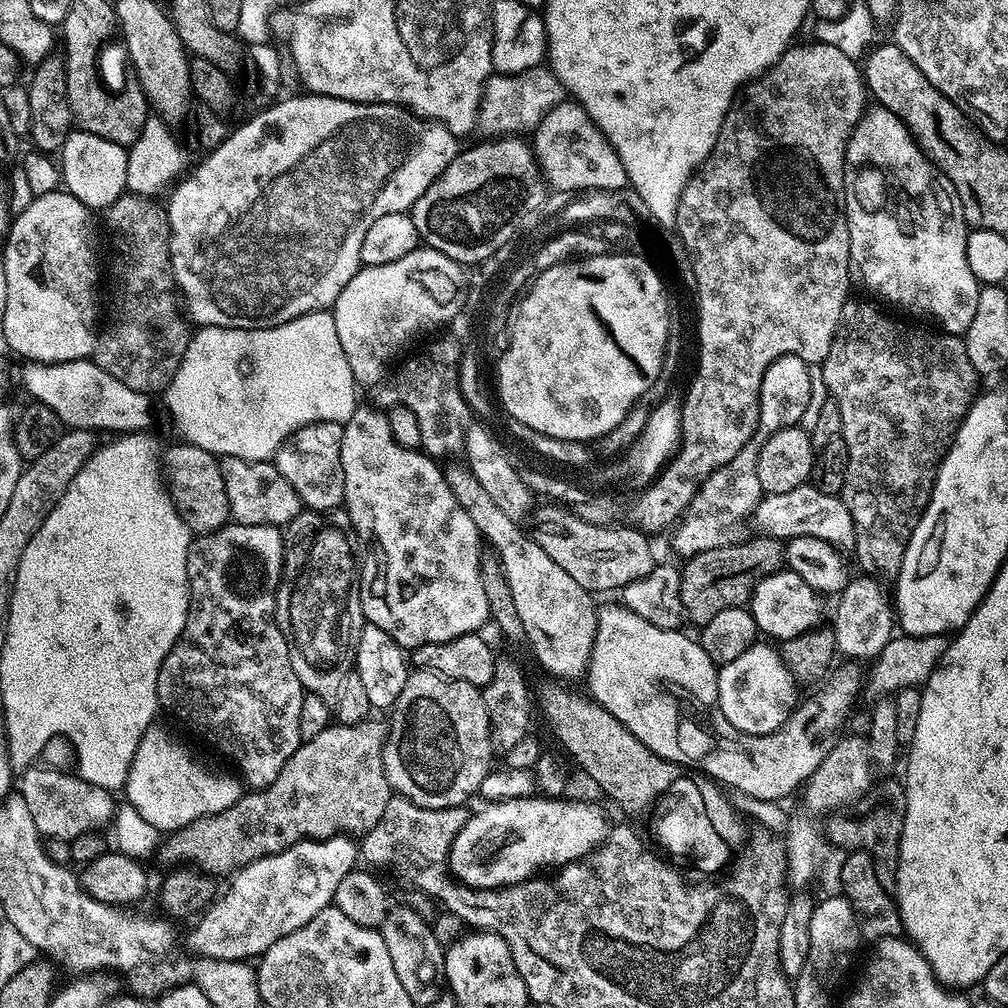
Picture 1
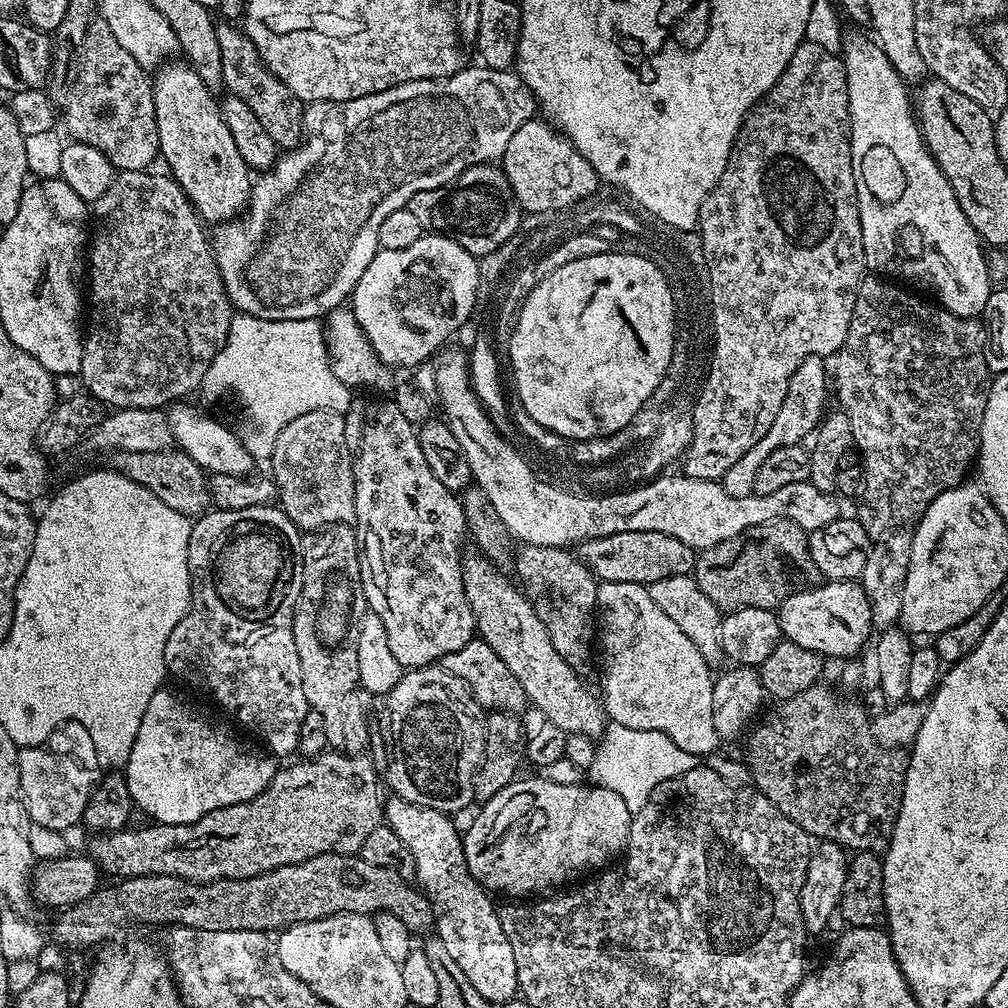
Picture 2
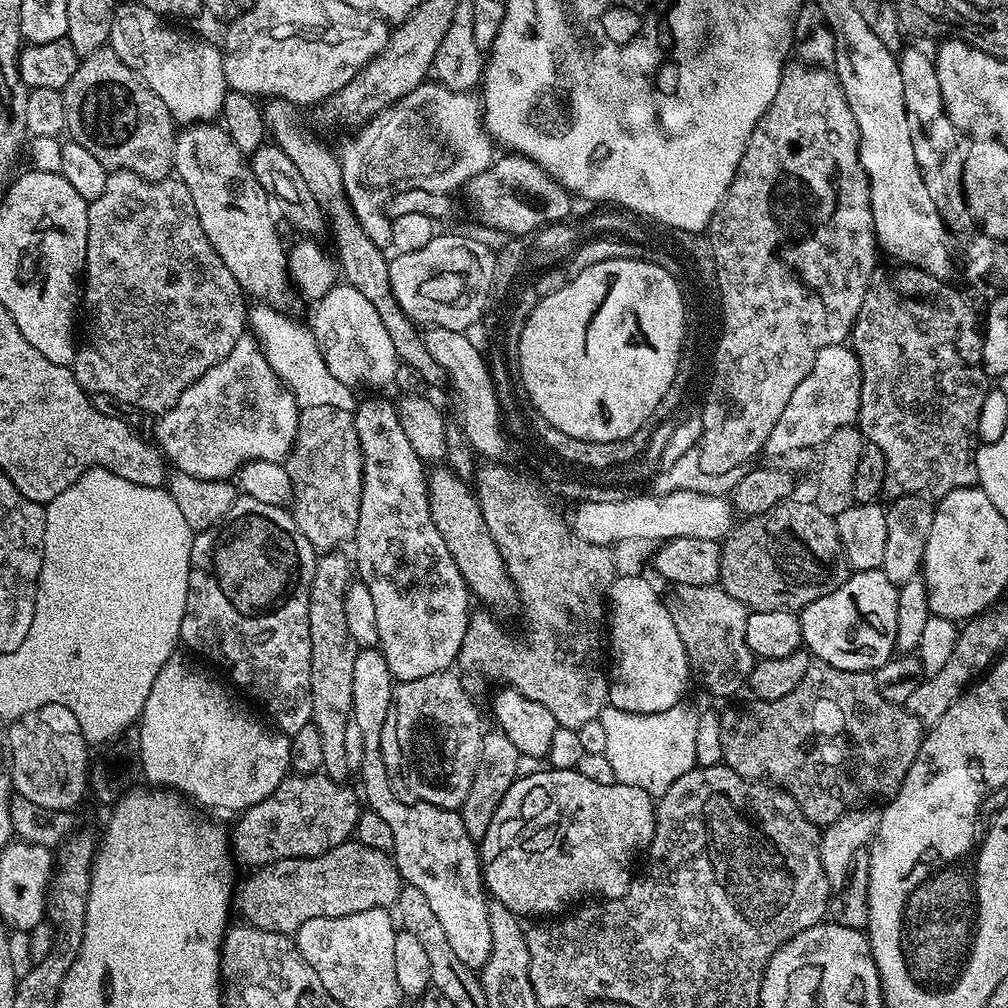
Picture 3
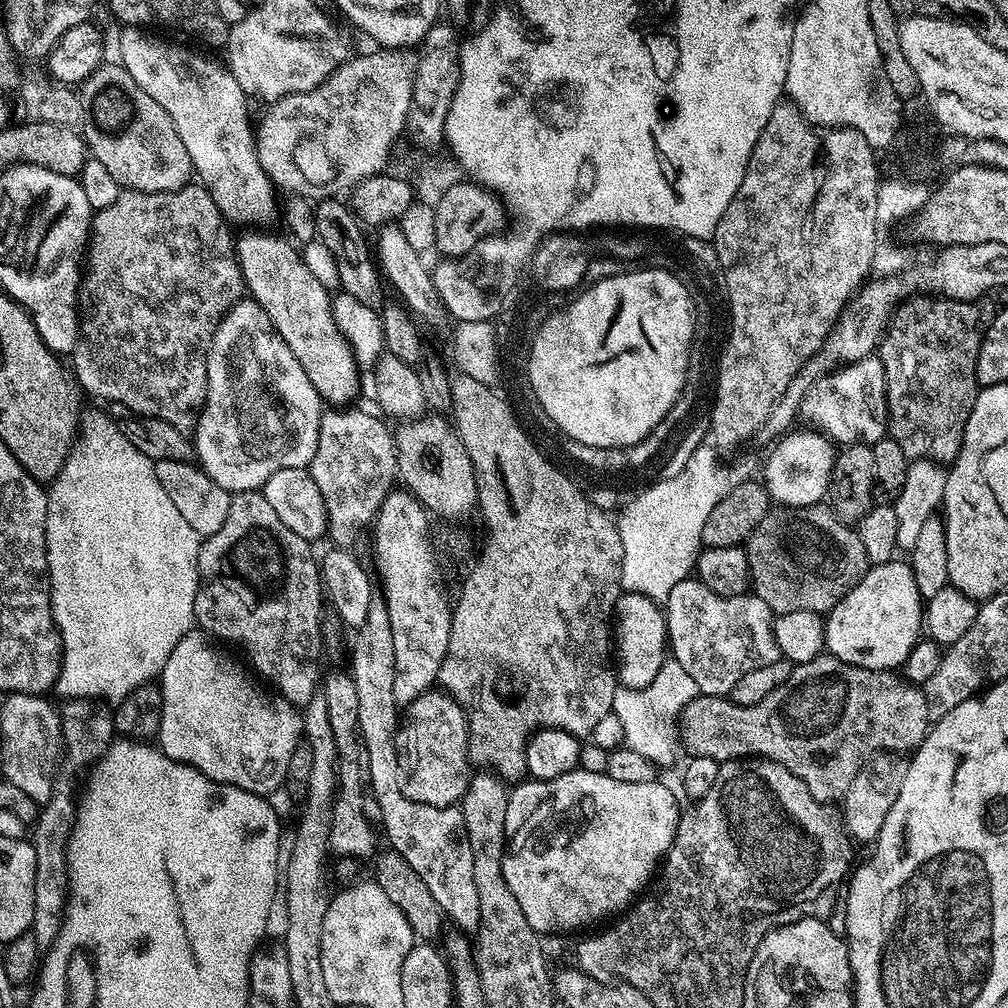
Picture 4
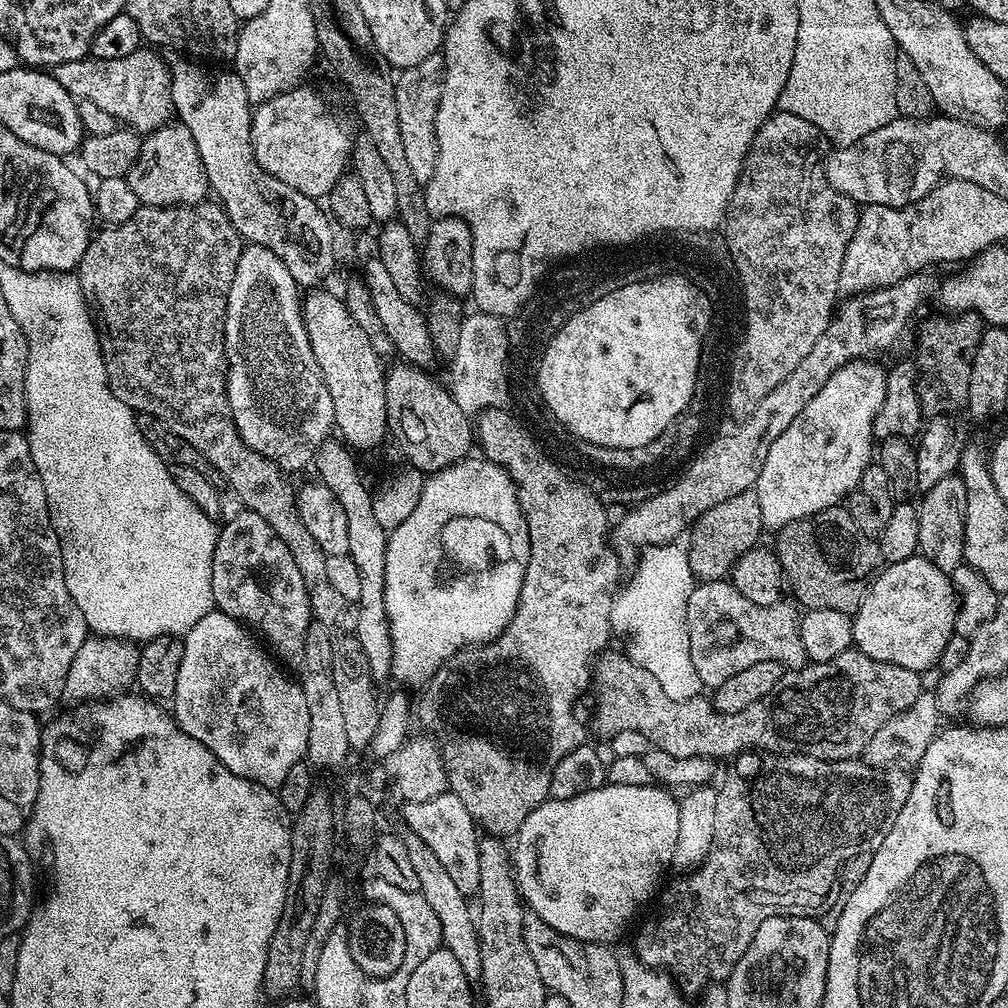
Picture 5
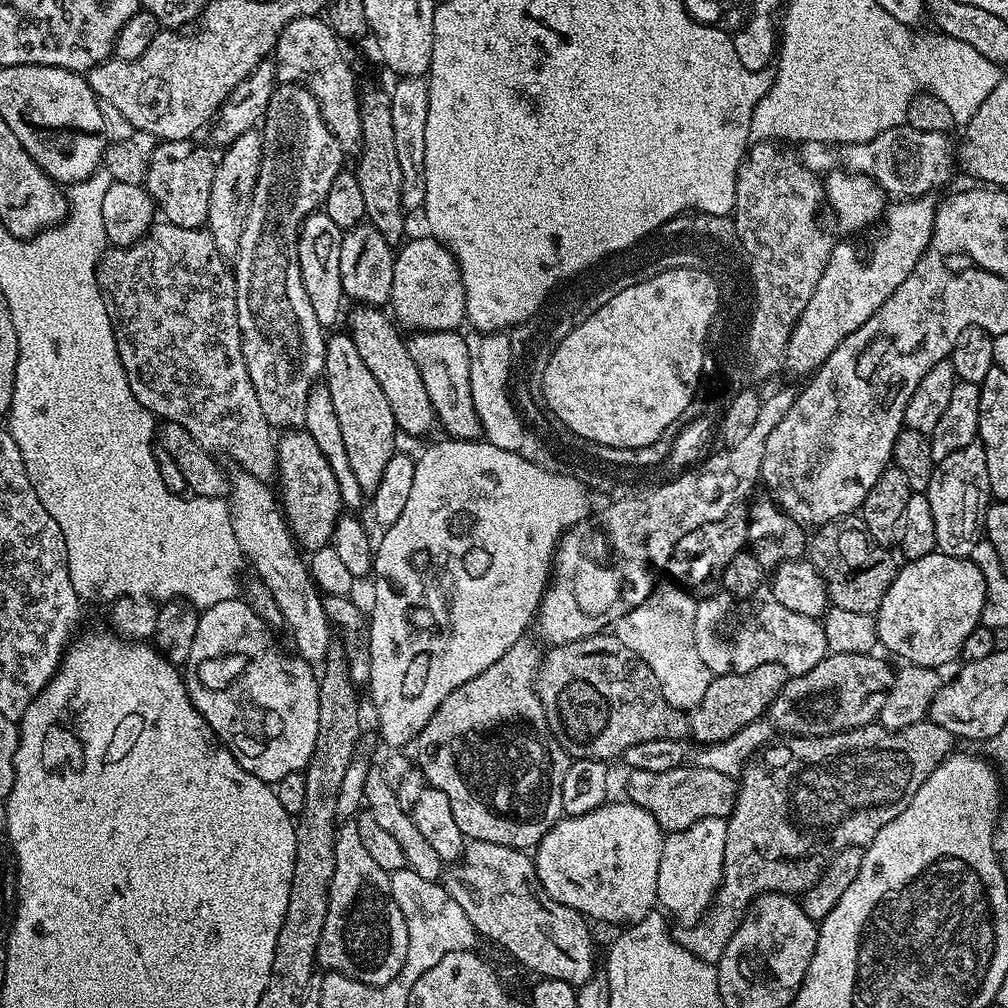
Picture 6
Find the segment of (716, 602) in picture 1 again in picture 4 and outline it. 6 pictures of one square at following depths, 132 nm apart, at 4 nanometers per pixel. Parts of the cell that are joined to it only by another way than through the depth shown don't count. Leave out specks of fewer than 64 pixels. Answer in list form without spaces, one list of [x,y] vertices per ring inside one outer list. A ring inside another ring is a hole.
[[[812,504],[808,508],[773,507],[749,534],[746,551],[751,591],[770,606],[773,614],[790,614],[800,610],[827,614],[867,574],[870,567],[859,531],[820,504]]]

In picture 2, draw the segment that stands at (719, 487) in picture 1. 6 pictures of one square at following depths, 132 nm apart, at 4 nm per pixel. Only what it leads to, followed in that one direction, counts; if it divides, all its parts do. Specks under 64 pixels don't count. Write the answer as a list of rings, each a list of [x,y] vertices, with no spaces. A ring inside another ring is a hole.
[[[811,356],[802,362],[802,366],[790,380],[788,393],[782,402],[782,410],[778,410],[778,418],[774,418],[770,430],[766,430],[766,434],[762,434],[759,442],[746,454],[742,454],[742,458],[738,458],[738,462],[734,462],[730,470],[726,470],[722,481],[726,494],[734,494],[734,498],[746,498],[753,495],[754,478],[762,462],[766,462],[766,458],[770,458],[770,454],[774,454],[774,450],[782,446],[807,441],[807,436],[809,439],[820,427],[820,421],[824,419],[826,409],[829,407],[827,406],[828,396],[830,400],[830,376],[829,373],[828,376],[824,373],[824,364],[825,361],[819,356]]]

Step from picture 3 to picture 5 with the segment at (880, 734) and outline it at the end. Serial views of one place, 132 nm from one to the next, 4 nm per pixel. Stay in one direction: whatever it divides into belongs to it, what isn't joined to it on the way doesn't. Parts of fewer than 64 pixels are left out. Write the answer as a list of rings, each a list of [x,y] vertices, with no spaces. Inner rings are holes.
[[[608,650],[594,665],[594,692],[596,688],[596,713],[592,720],[605,738],[611,738],[622,730],[636,730],[644,734],[654,745],[655,751],[674,754],[674,758],[710,758],[717,762],[723,756],[736,756],[751,748],[765,748],[771,754],[799,754],[817,756],[820,760],[854,760],[874,738],[874,733],[884,723],[912,705],[922,691],[921,673],[906,670],[906,666],[894,666],[890,662],[878,662],[866,654],[849,650],[838,654],[826,666],[805,666],[785,671],[783,678],[754,706],[746,706],[734,714],[718,711],[711,699],[703,695],[685,700],[672,700],[666,690],[658,686],[650,670],[642,670],[623,651]]]

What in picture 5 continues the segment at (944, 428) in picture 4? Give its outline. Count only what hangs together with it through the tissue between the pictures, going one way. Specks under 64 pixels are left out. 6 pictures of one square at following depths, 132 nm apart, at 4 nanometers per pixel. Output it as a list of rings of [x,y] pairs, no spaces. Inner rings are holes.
[[[957,312],[955,314],[939,314],[920,333],[916,336],[916,364],[920,367],[920,372],[918,371],[918,387],[920,390],[920,402],[923,411],[928,414],[956,414],[960,411],[967,409],[968,399],[970,398],[970,370],[972,369],[971,355],[976,347],[976,343],[980,341],[980,335],[984,333],[985,323],[983,318],[977,314],[977,312]]]

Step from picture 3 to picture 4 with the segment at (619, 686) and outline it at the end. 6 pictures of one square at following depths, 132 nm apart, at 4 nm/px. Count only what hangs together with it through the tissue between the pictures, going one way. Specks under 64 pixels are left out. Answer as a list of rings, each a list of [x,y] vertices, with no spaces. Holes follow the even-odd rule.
[[[624,592],[616,601],[614,648],[618,653],[618,680],[628,688],[647,690],[664,666],[670,652],[666,612],[657,601],[637,592]]]

